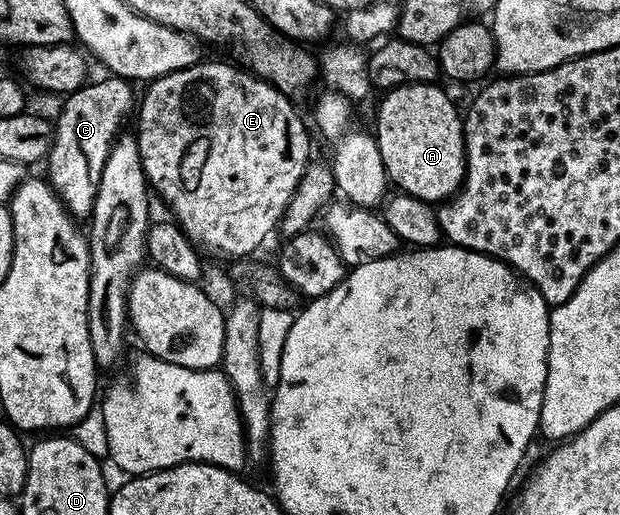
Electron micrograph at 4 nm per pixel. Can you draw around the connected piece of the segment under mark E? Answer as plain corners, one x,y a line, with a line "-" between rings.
200,60
189,68
174,70
165,76
156,78
154,82
144,89
147,91
141,94
141,101
137,106
137,114
139,110
137,137
139,139
139,151
143,161
143,170
147,173
150,189
154,193
156,190
167,201
168,208
175,213
172,214
174,221
182,226
187,239
204,251
206,251
205,249
220,250
221,253
235,258
234,260
243,260
248,256
254,255
251,253
270,236
271,229
274,226
276,229
282,223
283,212
287,209
289,200
293,196
293,192
297,188
297,184
312,158
311,138
307,135
307,126
303,123
302,116
295,111
296,103
292,99
286,98
270,82
251,73
250,69
236,66
230,66
227,62
206,62
206,60

